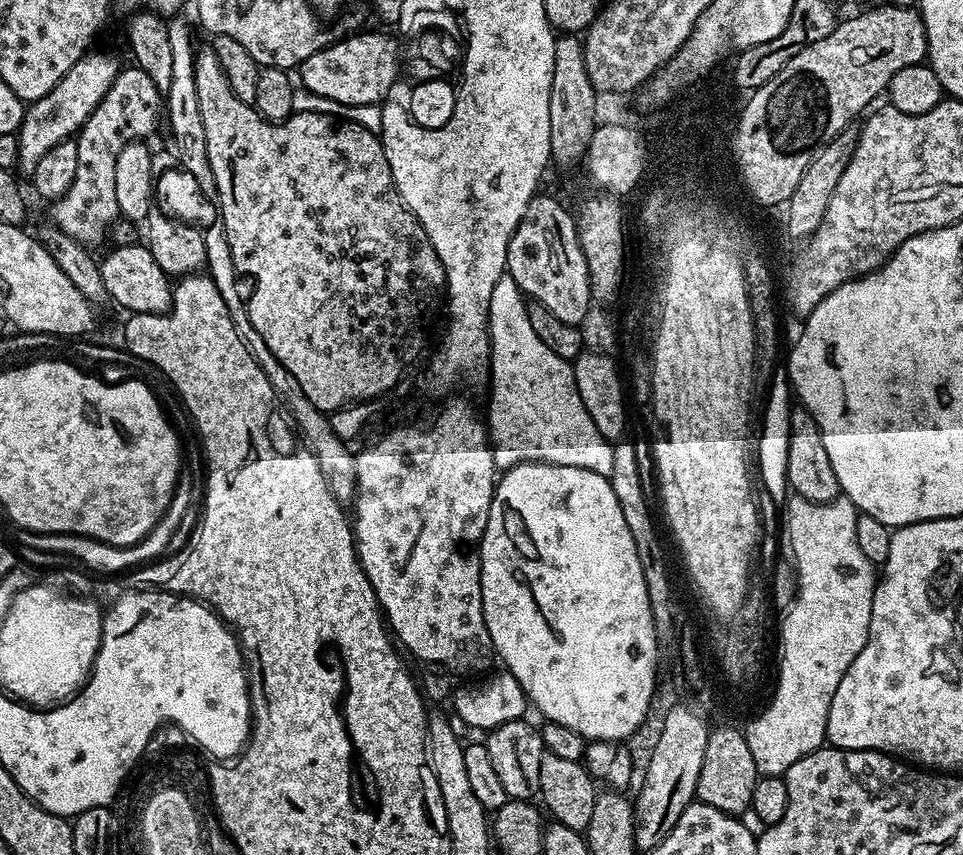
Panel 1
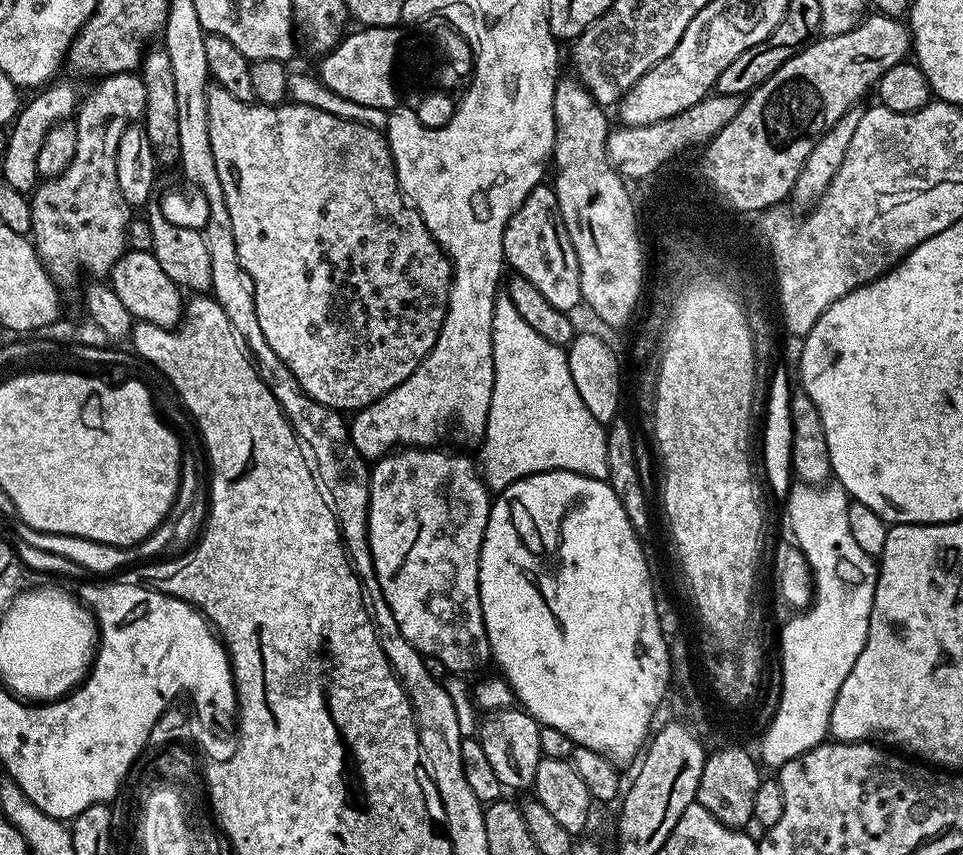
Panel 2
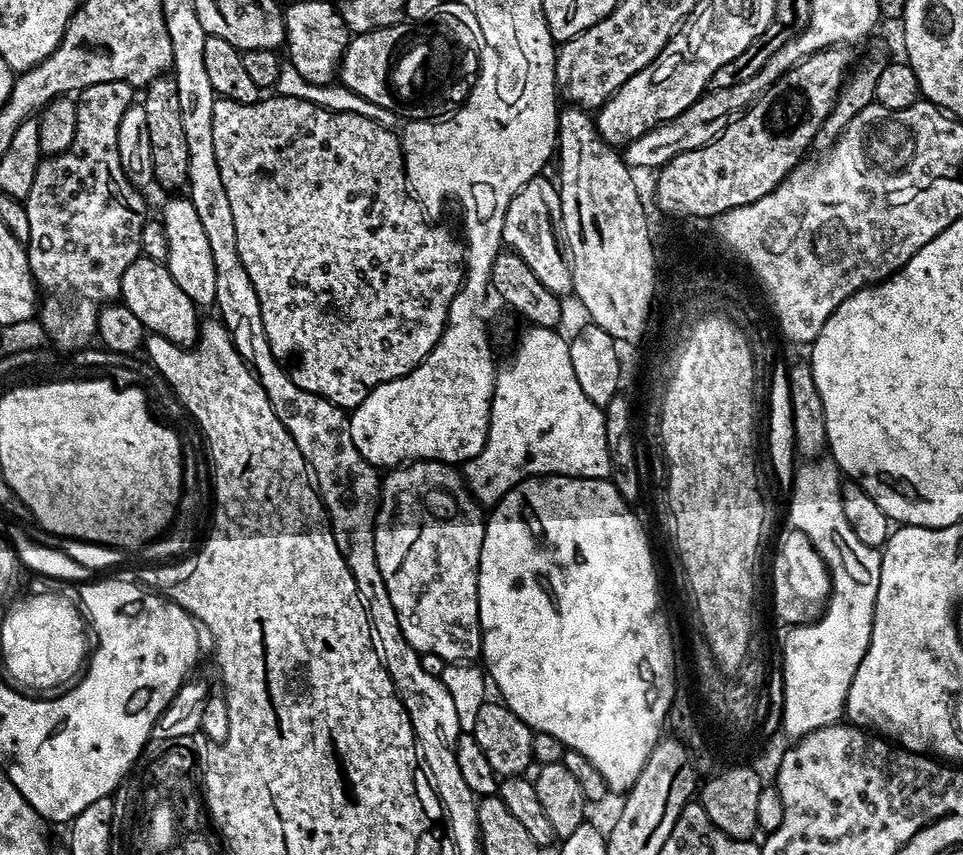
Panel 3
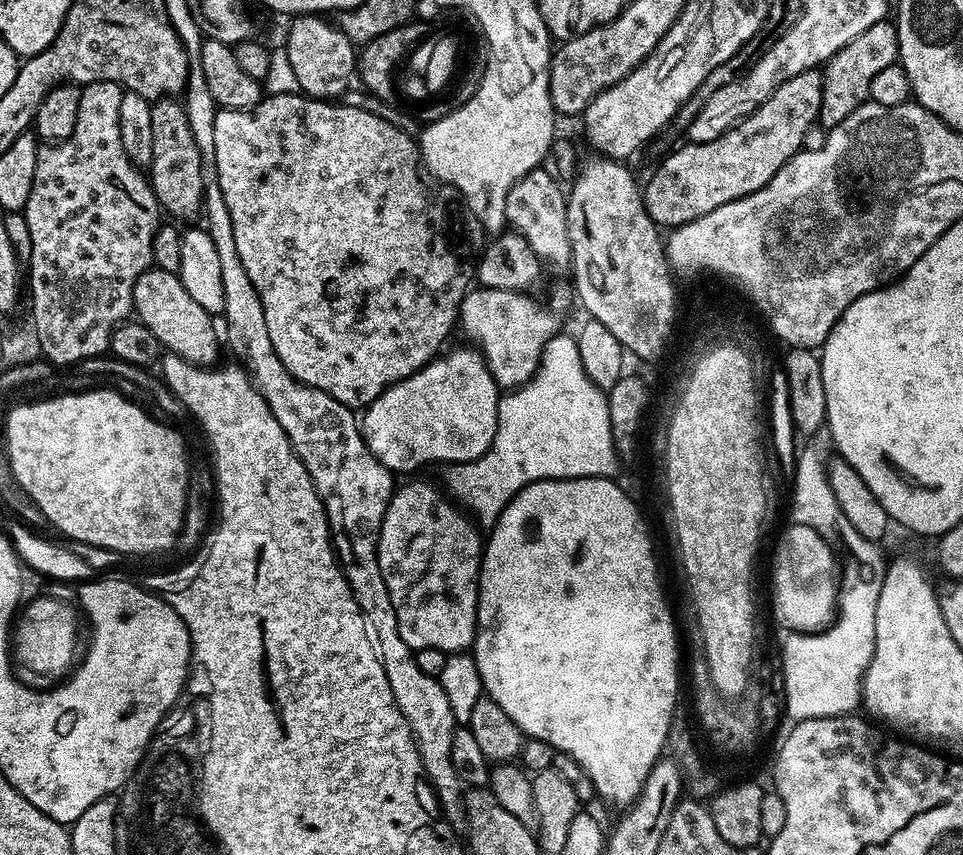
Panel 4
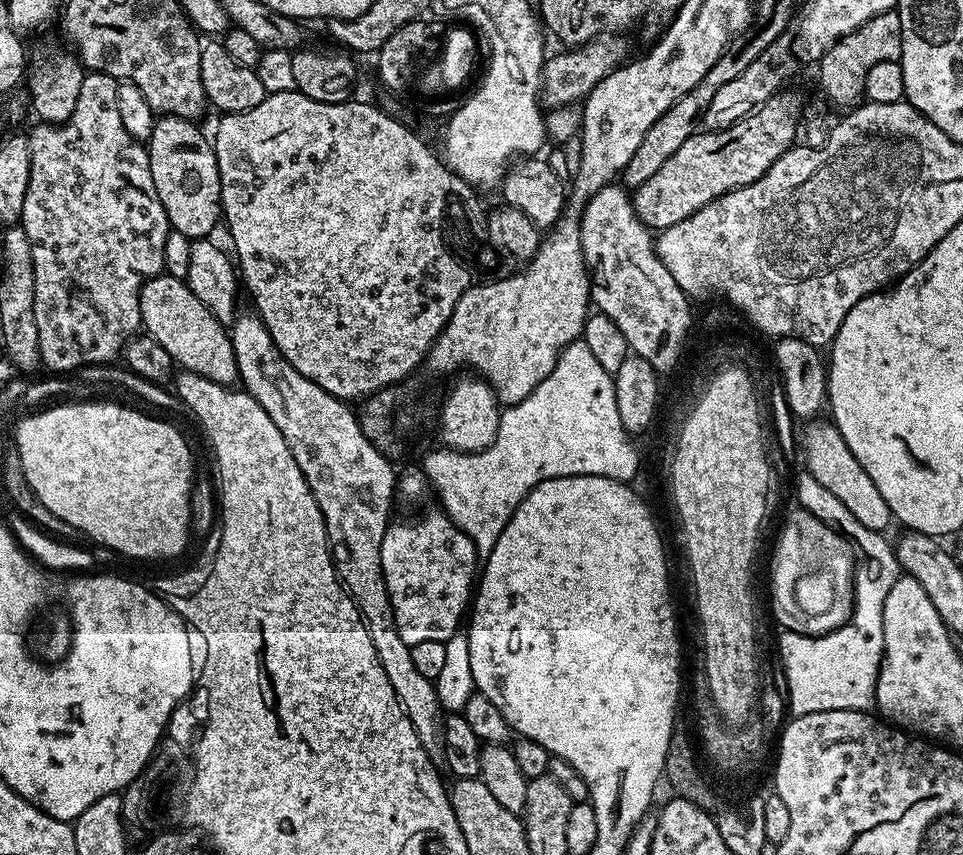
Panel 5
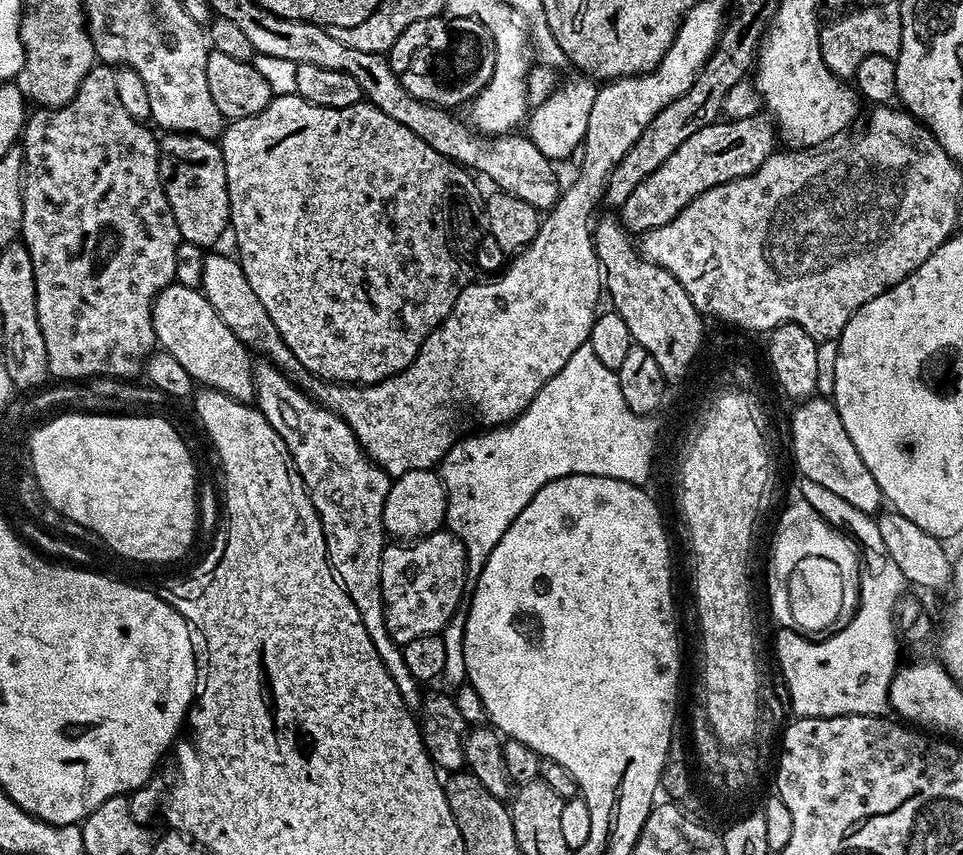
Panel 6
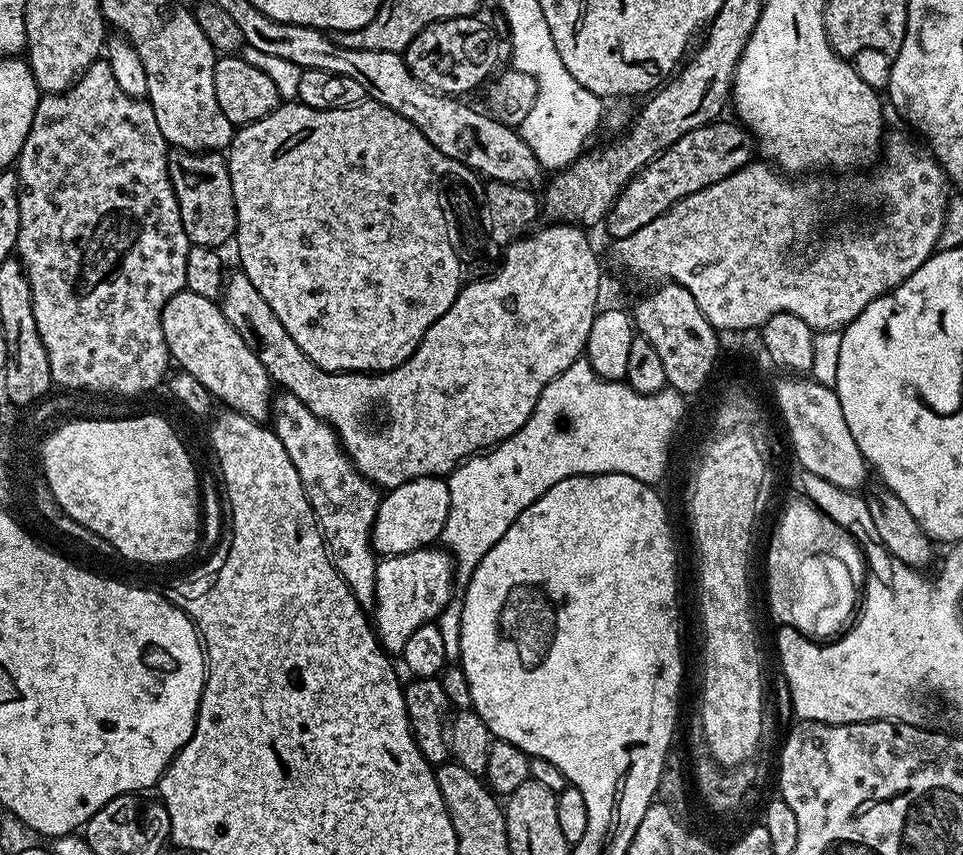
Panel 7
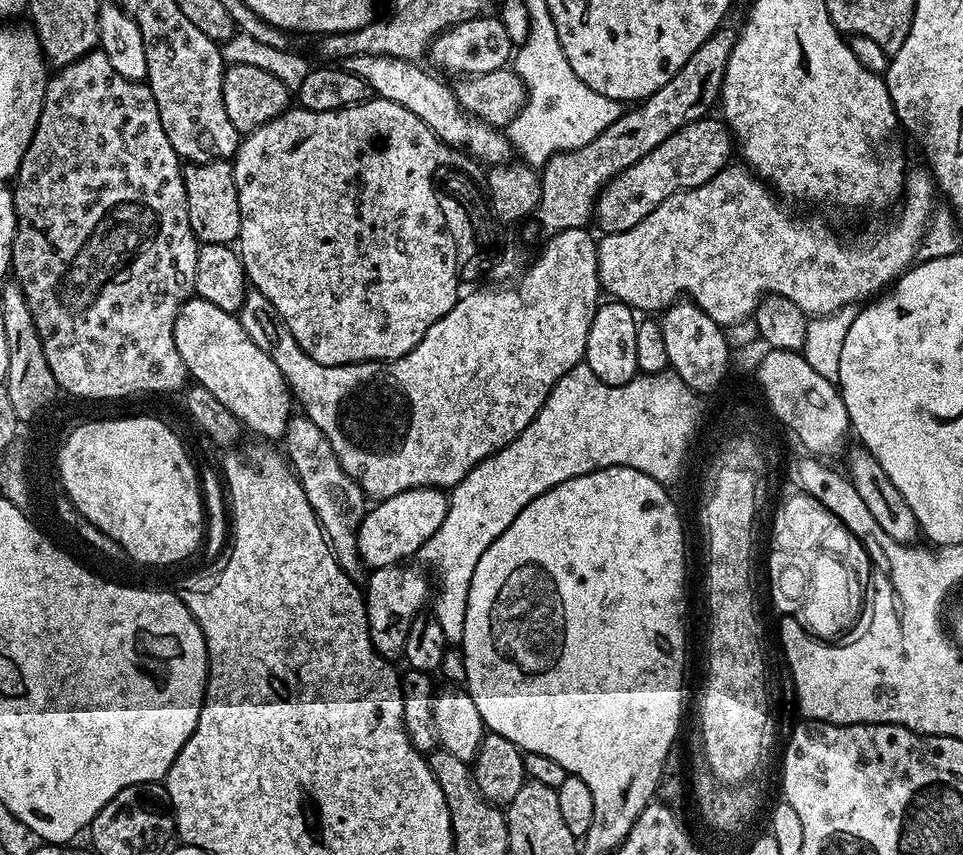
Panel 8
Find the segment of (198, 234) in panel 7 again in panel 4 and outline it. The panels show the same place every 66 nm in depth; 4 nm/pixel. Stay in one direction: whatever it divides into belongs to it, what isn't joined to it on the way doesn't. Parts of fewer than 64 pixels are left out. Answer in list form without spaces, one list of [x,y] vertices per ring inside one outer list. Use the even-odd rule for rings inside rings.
[[[164,98],[152,104],[152,129],[154,130],[154,150],[150,165],[150,183],[161,209],[184,222],[201,215],[202,179],[200,180],[200,148],[196,145],[190,130],[188,115],[184,113],[183,103],[172,98]]]

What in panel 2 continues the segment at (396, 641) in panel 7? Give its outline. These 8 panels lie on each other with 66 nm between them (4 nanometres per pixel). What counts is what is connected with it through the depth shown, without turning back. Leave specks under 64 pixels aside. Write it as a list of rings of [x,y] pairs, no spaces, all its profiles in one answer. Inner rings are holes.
[[[401,447],[393,450],[387,456],[381,456],[371,465],[368,478],[370,490],[370,506],[368,507],[368,549],[372,551],[372,561],[376,577],[380,583],[382,594],[394,614],[394,622],[398,622],[398,630],[402,630],[404,637],[411,642],[424,656],[438,658],[452,674],[469,674],[484,663],[489,663],[490,649],[488,635],[482,618],[480,605],[480,551],[486,534],[486,522],[490,507],[490,489],[480,475],[477,465],[468,456],[459,456],[456,452],[443,452],[443,447],[409,448]]]

